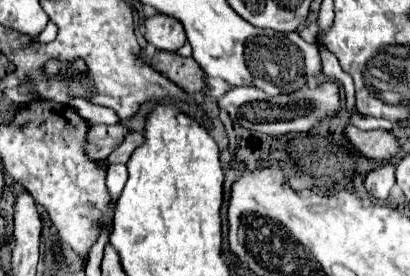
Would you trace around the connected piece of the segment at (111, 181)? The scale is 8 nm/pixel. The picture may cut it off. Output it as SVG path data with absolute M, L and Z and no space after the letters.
M111 164L107 168L107 188L115 200L119 198L125 182L127 182L127 166L125 164Z

